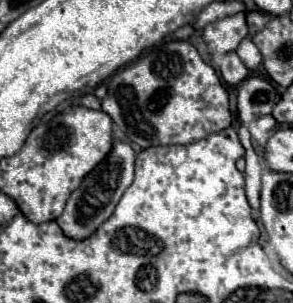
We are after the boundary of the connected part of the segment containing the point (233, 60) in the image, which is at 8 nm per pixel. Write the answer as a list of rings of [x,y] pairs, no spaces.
[[[235,51],[221,55],[221,57],[217,59],[215,67],[221,71],[221,77],[223,77],[229,85],[237,85],[237,83],[241,83],[241,81],[249,75],[247,67],[243,65],[243,61],[237,57]]]

